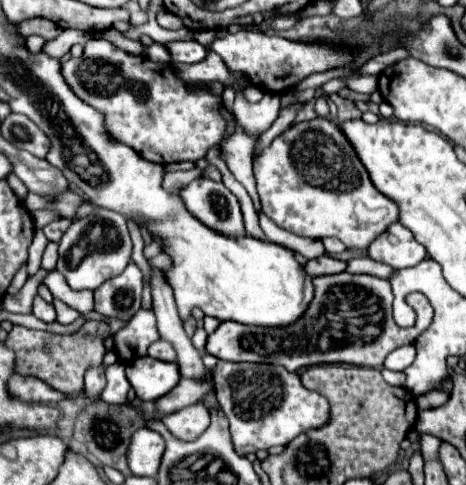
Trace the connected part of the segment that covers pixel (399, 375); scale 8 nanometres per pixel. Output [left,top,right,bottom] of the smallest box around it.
[382,368,406,386]

